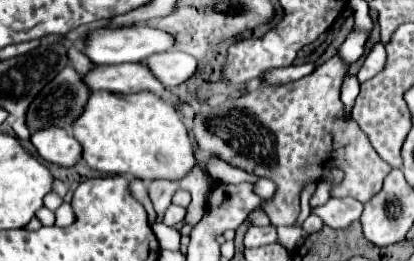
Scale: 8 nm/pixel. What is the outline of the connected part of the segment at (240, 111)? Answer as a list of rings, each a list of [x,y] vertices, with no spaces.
[[[335,55],[329,61],[325,61],[319,69],[315,69],[311,75],[299,81],[277,87],[263,85],[245,95],[227,97],[221,103],[217,103],[217,107],[211,107],[207,103],[199,105],[199,115],[193,121],[193,135],[199,143],[199,149],[247,173],[271,179],[277,185],[273,197],[263,199],[261,203],[261,209],[267,213],[267,217],[275,227],[295,225],[295,219],[299,215],[301,191],[311,183],[325,181],[333,167],[343,171],[343,181],[331,187],[331,197],[353,197],[361,203],[367,203],[373,195],[377,195],[377,191],[381,191],[385,175],[389,175],[389,171],[393,169],[377,155],[377,151],[371,147],[369,139],[357,127],[357,123],[345,115],[345,105],[339,99],[339,89],[345,71],[347,69],[343,61],[339,59],[339,55]]]

